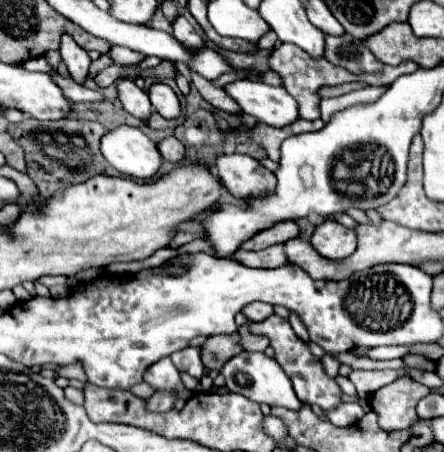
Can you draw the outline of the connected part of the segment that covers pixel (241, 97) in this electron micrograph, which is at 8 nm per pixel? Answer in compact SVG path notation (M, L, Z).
M245 79L225 85L225 91L245 113L253 115L265 125L285 127L299 117L297 101L283 87L271 87Z

